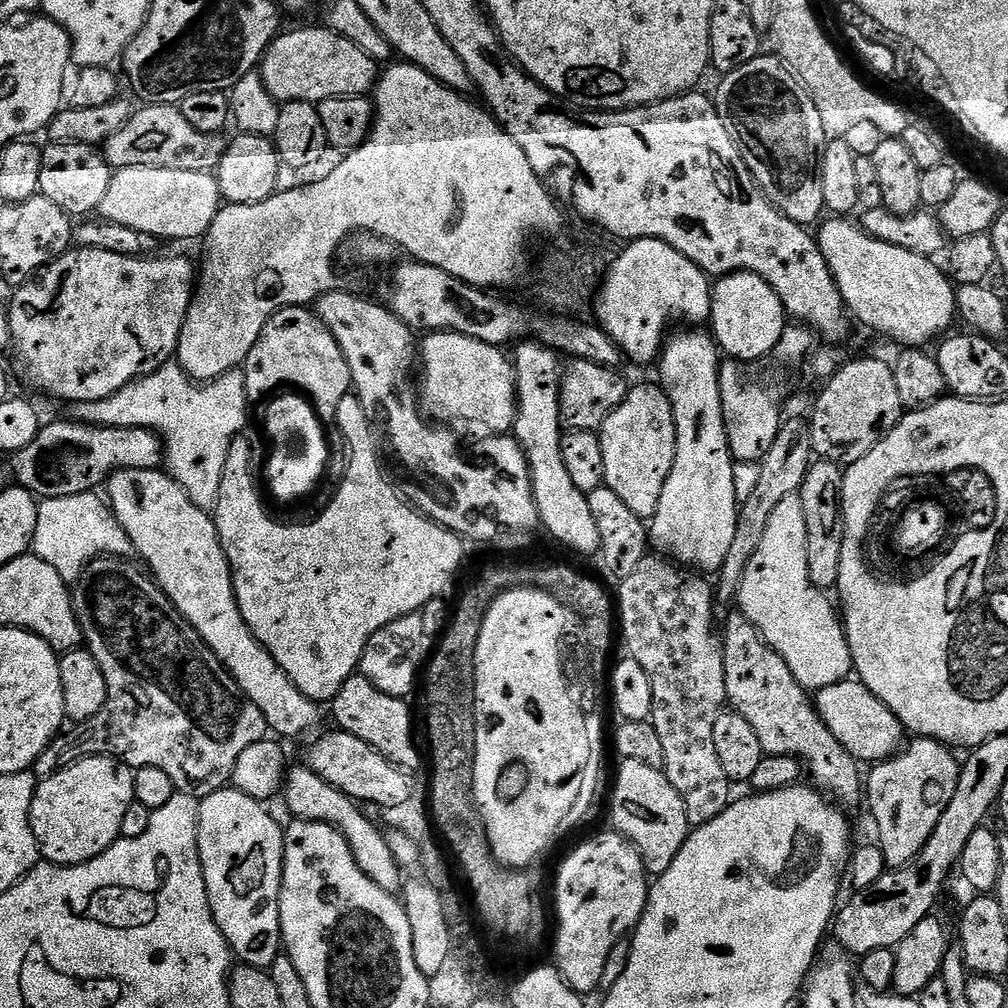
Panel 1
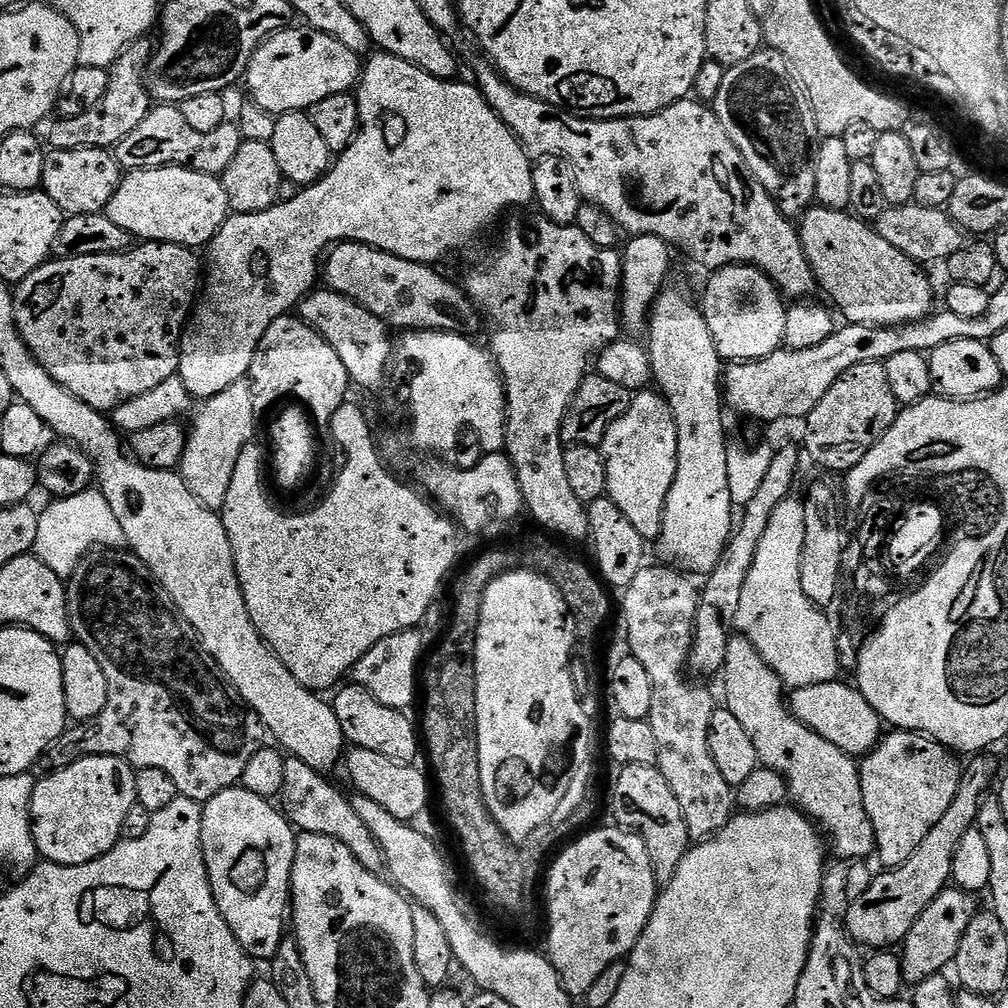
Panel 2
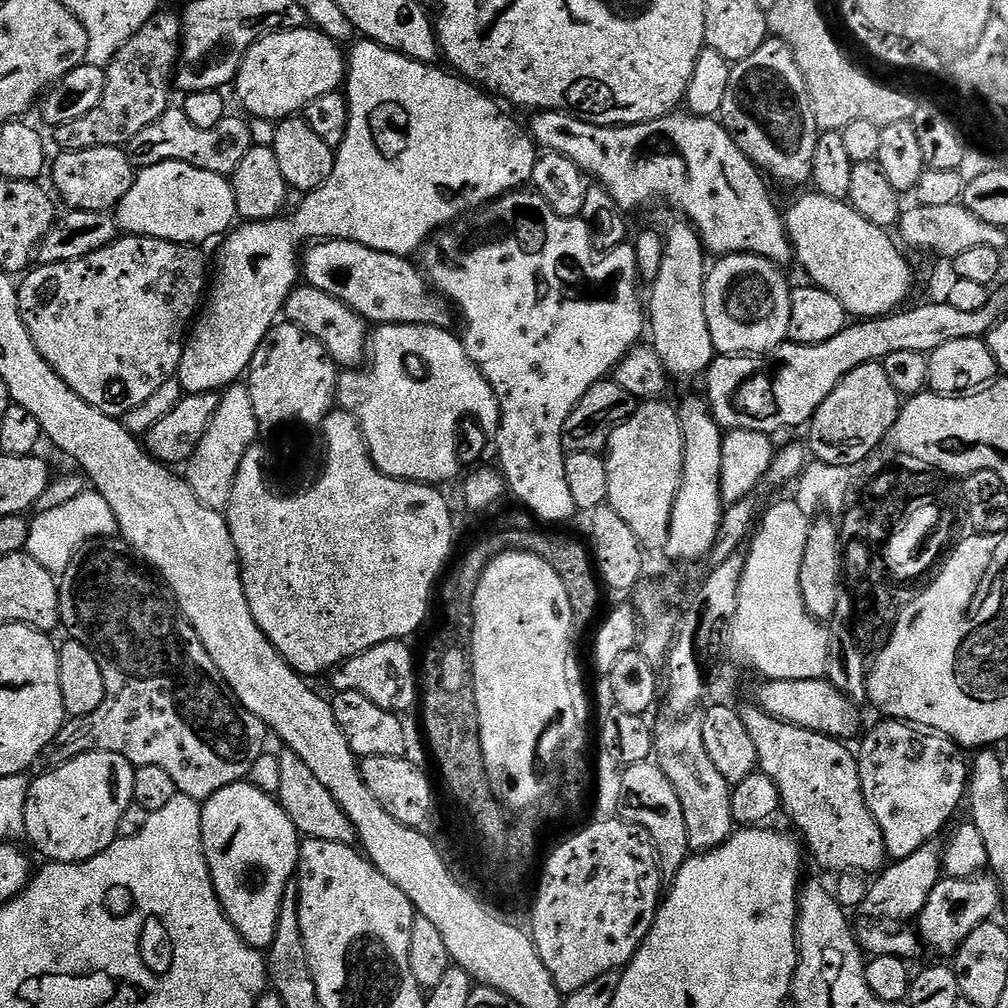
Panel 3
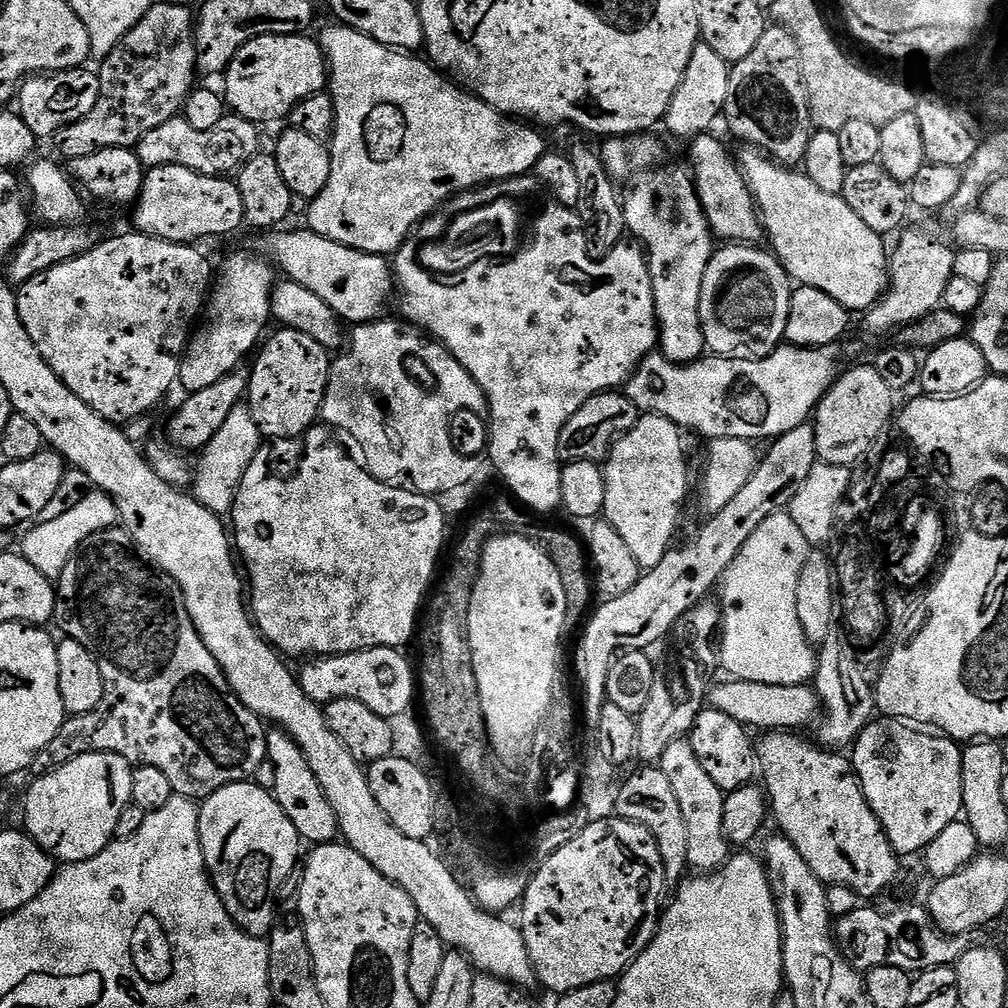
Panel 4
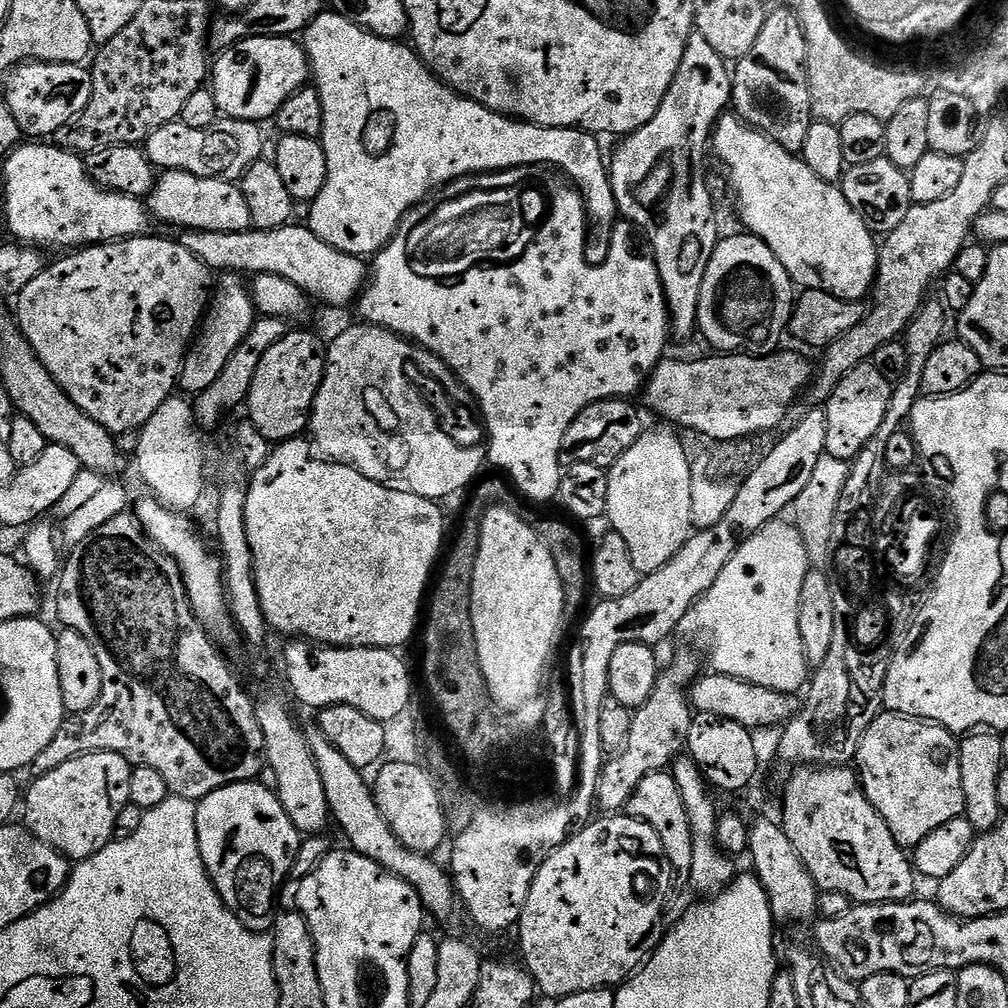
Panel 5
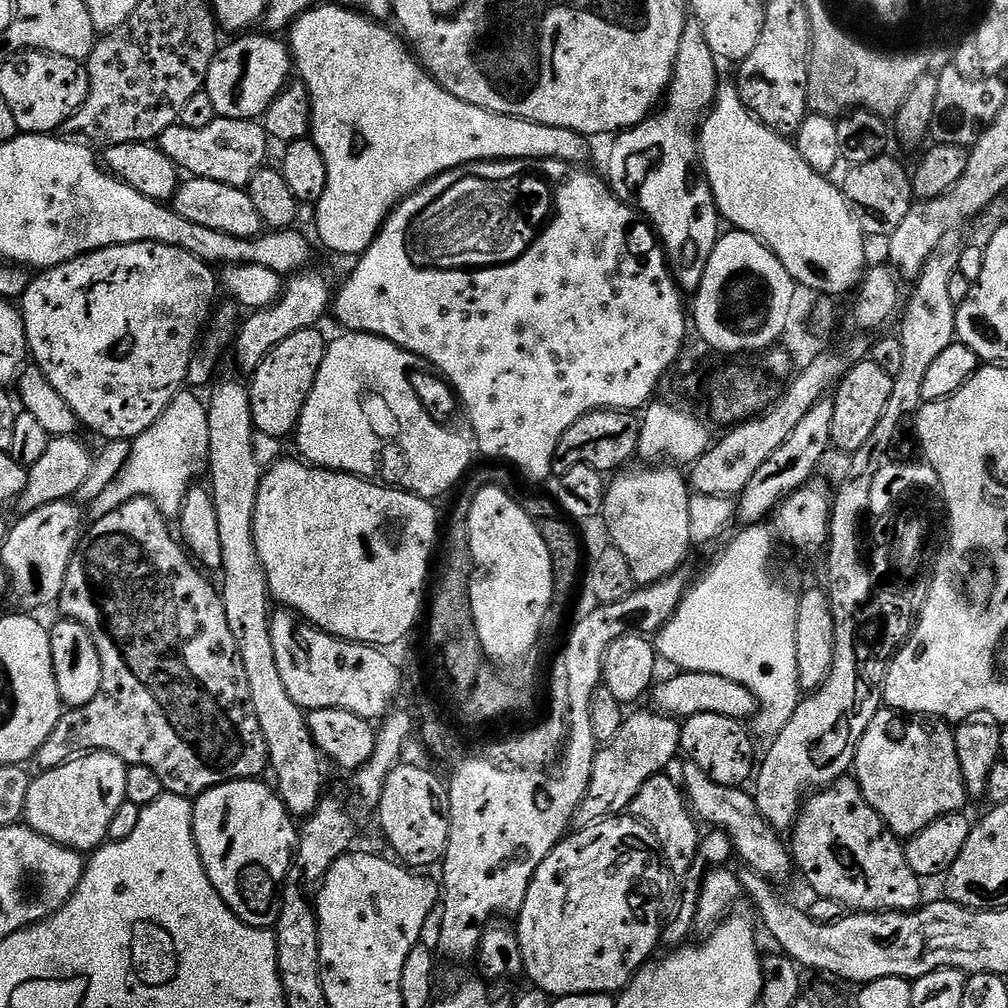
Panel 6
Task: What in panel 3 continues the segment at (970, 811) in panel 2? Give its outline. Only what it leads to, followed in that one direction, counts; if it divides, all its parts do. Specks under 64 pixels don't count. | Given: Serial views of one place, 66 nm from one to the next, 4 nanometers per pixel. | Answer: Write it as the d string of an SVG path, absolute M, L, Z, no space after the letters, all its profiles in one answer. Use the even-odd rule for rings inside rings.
M933 842L922 846L922 850L914 850L914 854L910 854L910 858L902 858L889 863L869 883L868 893L864 901L860 903L859 911L865 912L868 915L867 919L872 922L915 921L926 906L926 898L930 898L930 890L934 890L934 886L941 880L943 871L944 854L941 845Z

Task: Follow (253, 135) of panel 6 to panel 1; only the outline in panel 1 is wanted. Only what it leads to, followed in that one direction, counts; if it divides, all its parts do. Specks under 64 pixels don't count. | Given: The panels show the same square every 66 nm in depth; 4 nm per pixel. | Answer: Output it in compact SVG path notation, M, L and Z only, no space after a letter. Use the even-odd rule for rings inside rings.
M148 104L144 109L133 111L130 122L126 126L116 128L103 141L102 151L104 157L113 169L126 166L150 166L151 168L165 168L166 170L190 170L191 172L215 173L216 168L222 162L222 154L226 154L228 140L219 132L203 132L194 130L190 122L181 114L179 107L174 104Z

